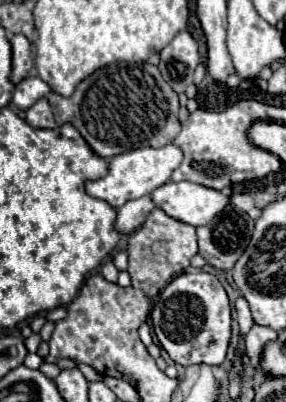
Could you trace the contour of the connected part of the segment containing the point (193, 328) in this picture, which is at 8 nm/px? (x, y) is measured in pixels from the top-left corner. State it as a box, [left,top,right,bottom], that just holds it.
[152,272,230,366]

